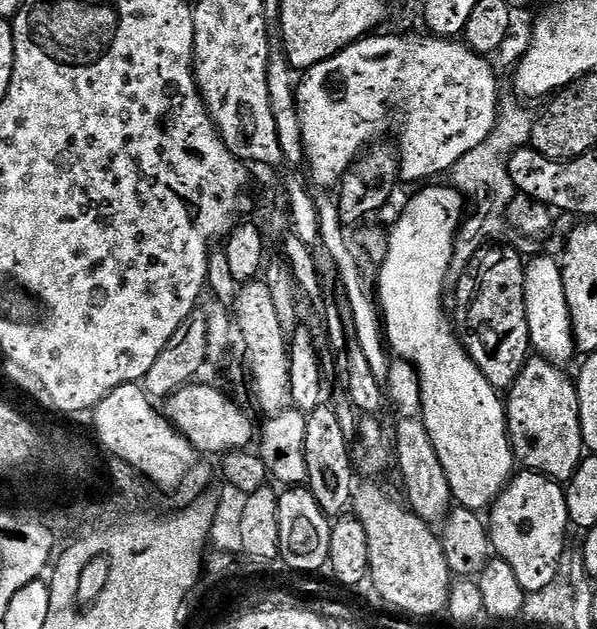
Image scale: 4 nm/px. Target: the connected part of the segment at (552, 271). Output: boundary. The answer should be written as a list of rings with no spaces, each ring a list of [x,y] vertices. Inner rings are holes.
[[[556,256],[533,257],[525,261],[525,302],[532,352],[558,367],[567,366],[568,361],[575,357],[573,324],[567,307],[567,297],[563,291],[561,262]]]

